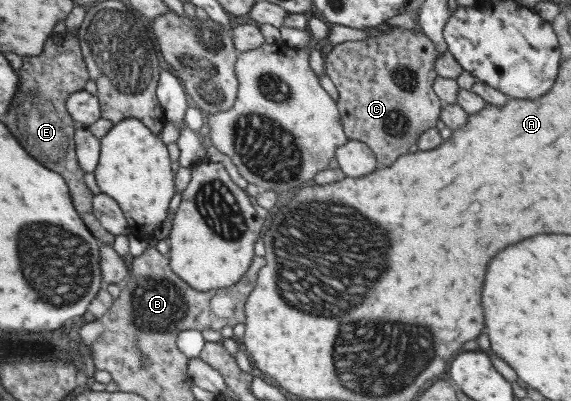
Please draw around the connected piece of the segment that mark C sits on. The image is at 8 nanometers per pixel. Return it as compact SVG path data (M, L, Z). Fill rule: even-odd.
M390 26L389 30L374 36L374 38L366 38L359 41L346 41L336 44L333 47L323 50L323 72L327 75L338 92L338 100L336 100L336 107L341 119L341 126L343 132L348 140L354 139L365 143L369 150L374 154L375 160L380 167L388 167L398 156L407 153L408 147L414 145L414 142L418 139L421 133L424 133L427 129L434 127L436 121L439 119L439 113L442 108L442 103L439 101L438 96L432 89L434 78L437 76L434 71L433 63L439 56L438 51L434 47L434 44L415 26L415 30L406 30L398 26Z

